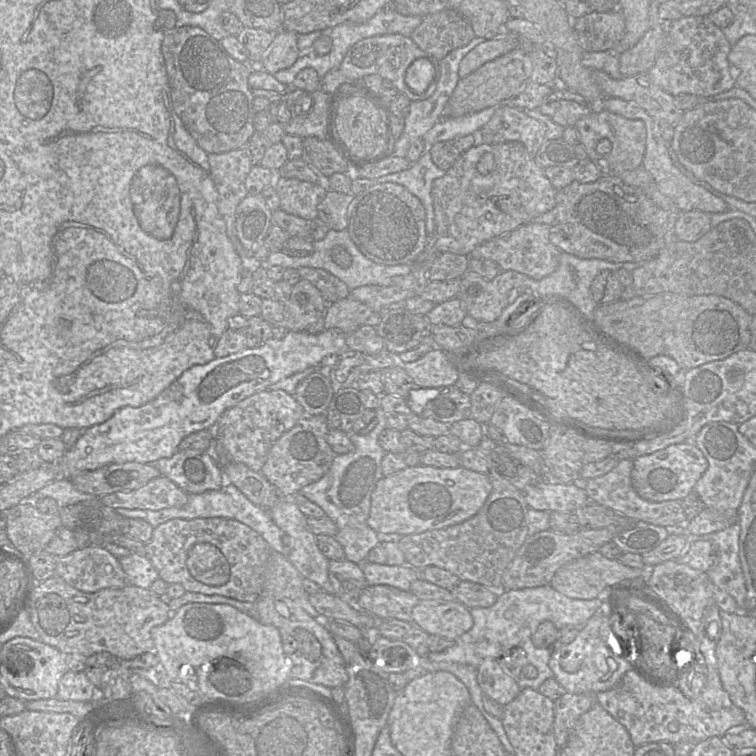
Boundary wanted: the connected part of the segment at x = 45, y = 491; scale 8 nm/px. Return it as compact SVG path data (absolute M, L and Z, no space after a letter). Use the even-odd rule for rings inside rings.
M56 479L22 501L27 501L27 503L36 507L36 502L45 497L55 499L59 508L100 498L79 491L70 479Z

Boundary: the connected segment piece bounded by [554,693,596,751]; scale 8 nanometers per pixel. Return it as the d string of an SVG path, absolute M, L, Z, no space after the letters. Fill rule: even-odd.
M565 693L554 701L554 735L558 751L565 746L577 719L596 704L594 696Z

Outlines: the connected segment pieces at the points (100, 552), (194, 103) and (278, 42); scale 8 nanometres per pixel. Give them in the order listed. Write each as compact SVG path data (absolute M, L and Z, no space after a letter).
M88 544L59 557L55 575L86 593L128 584L119 559L99 544Z
M176 26L164 31L162 52L168 70L172 107L197 144L207 154L246 147L255 132L257 114L253 108L254 96L248 86L251 65L235 60L219 41L196 26Z
M285 29L276 32L263 59L263 70L273 75L277 71L291 67L300 56L297 37L297 33Z

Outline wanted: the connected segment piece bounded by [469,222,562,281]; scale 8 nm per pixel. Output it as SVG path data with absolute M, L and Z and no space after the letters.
M535 222L522 225L514 230L478 245L469 258L488 259L497 263L503 271L515 271L540 281L552 274L559 265L561 251L550 241L550 226Z

